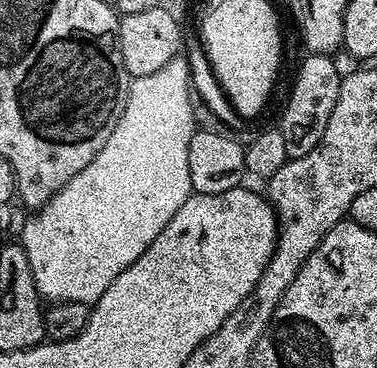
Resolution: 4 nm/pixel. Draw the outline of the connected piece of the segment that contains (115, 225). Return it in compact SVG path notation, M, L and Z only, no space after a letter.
M180 55L169 59L169 63L165 63L165 67L161 67L161 71L153 71L153 75L136 77L132 80L131 90L127 92L125 111L121 115L121 119L117 119L117 127L113 127L109 139L105 139L105 147L101 147L101 151L97 151L97 155L89 163L89 167L85 167L77 175L73 175L73 179L69 179L69 183L65 183L65 187L61 187L61 191L53 194L43 204L42 209L32 212L31 218L24 223L21 244L25 255L29 255L29 267L33 271L33 279L40 298L47 300L48 297L48 302L51 303L76 301L85 303L88 307L94 305L101 299L101 295L105 295L105 291L109 291L109 283L113 283L113 279L117 279L117 275L121 275L121 271L125 271L125 267L129 267L133 263L137 263L137 259L141 259L141 255L147 250L149 243L153 243L153 239L157 239L157 235L161 235L161 231L165 231L165 223L169 223L169 219L173 219L173 215L177 215L177 211L181 211L181 203L185 203L185 199L191 196L193 190L189 179L189 143L191 134L196 132L197 126L191 110L193 96L191 69L187 66L185 57Z

